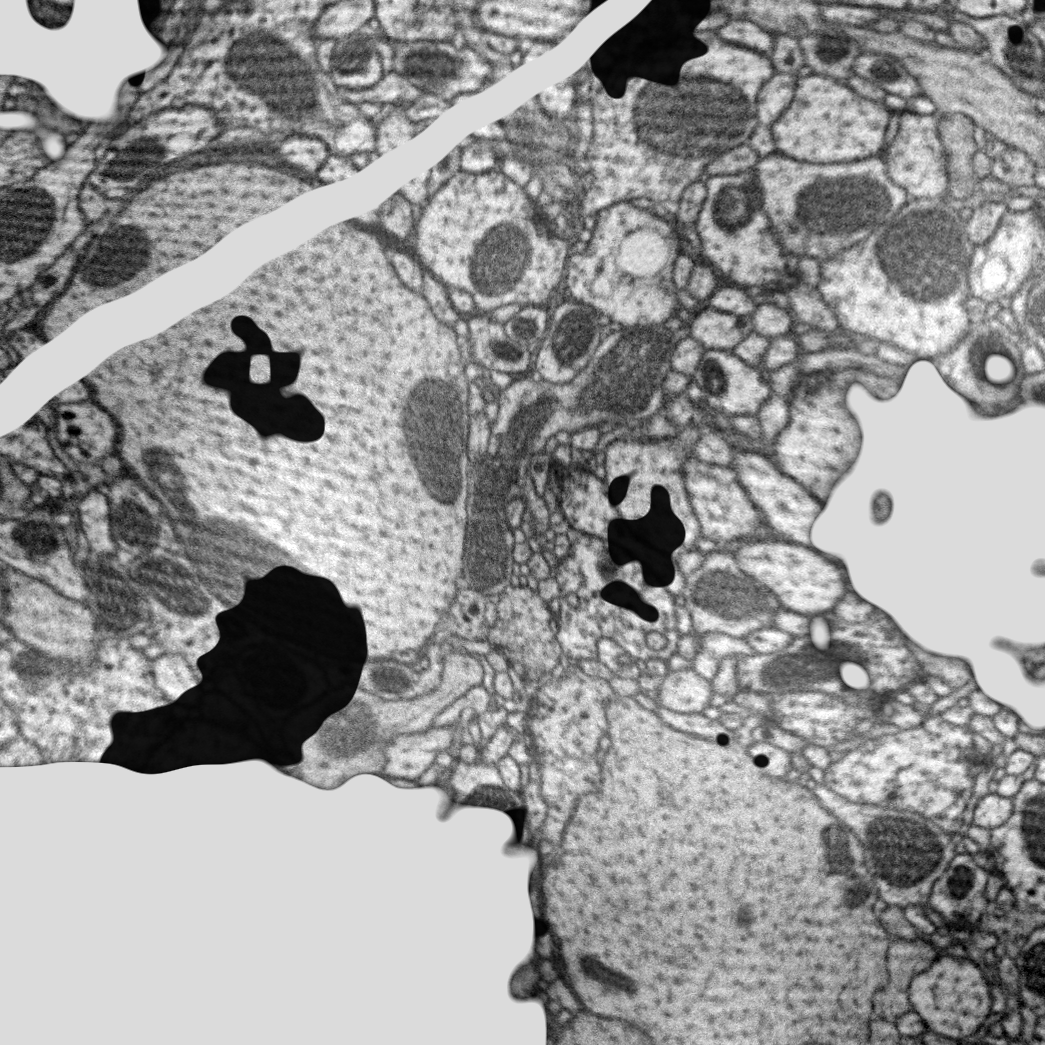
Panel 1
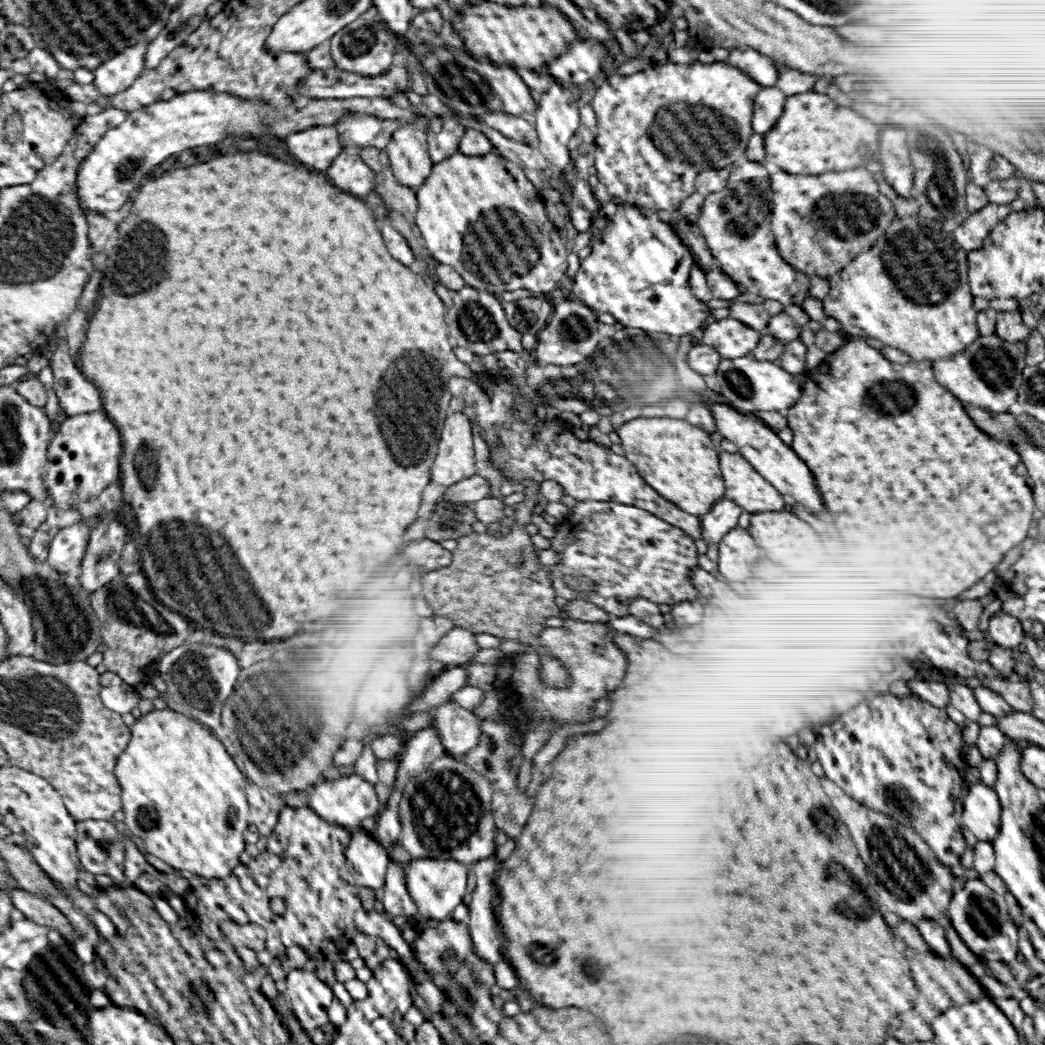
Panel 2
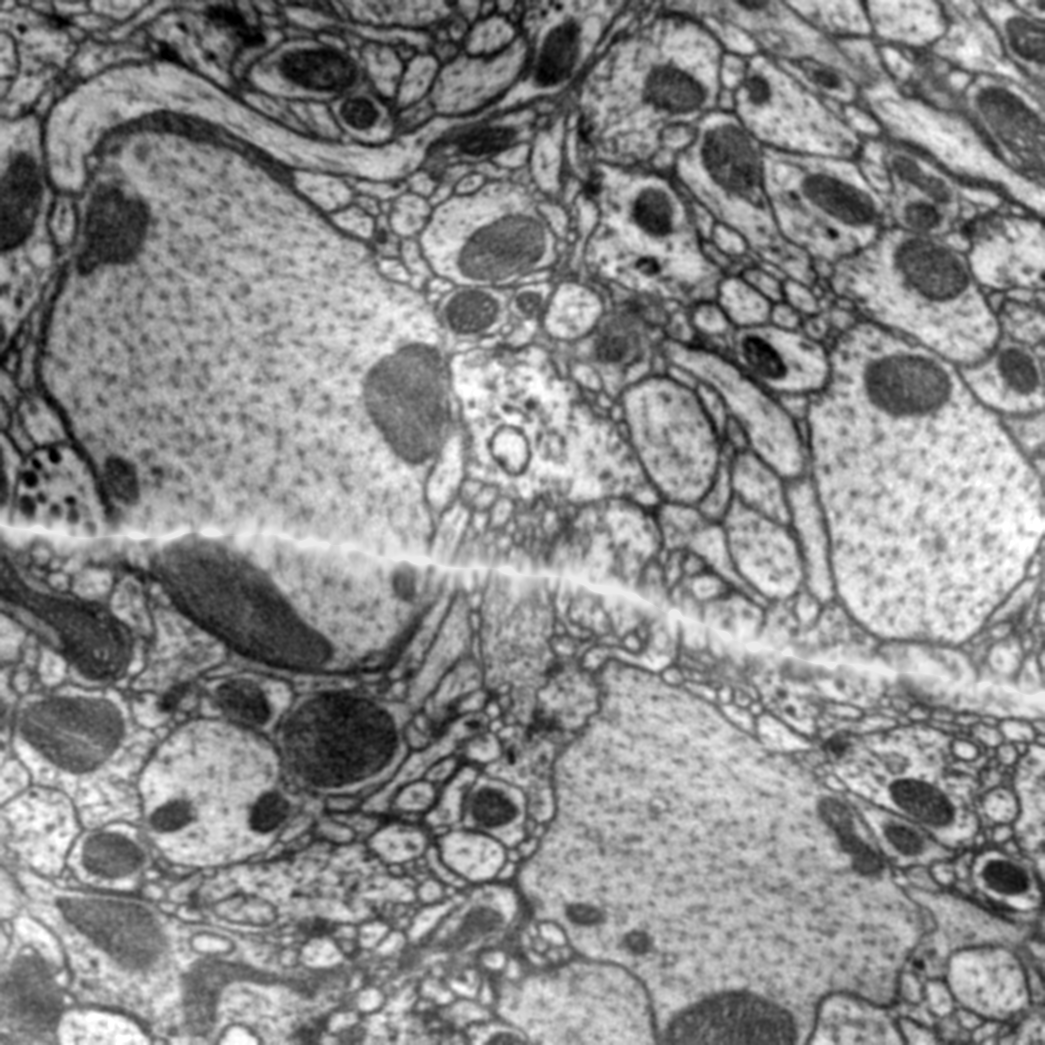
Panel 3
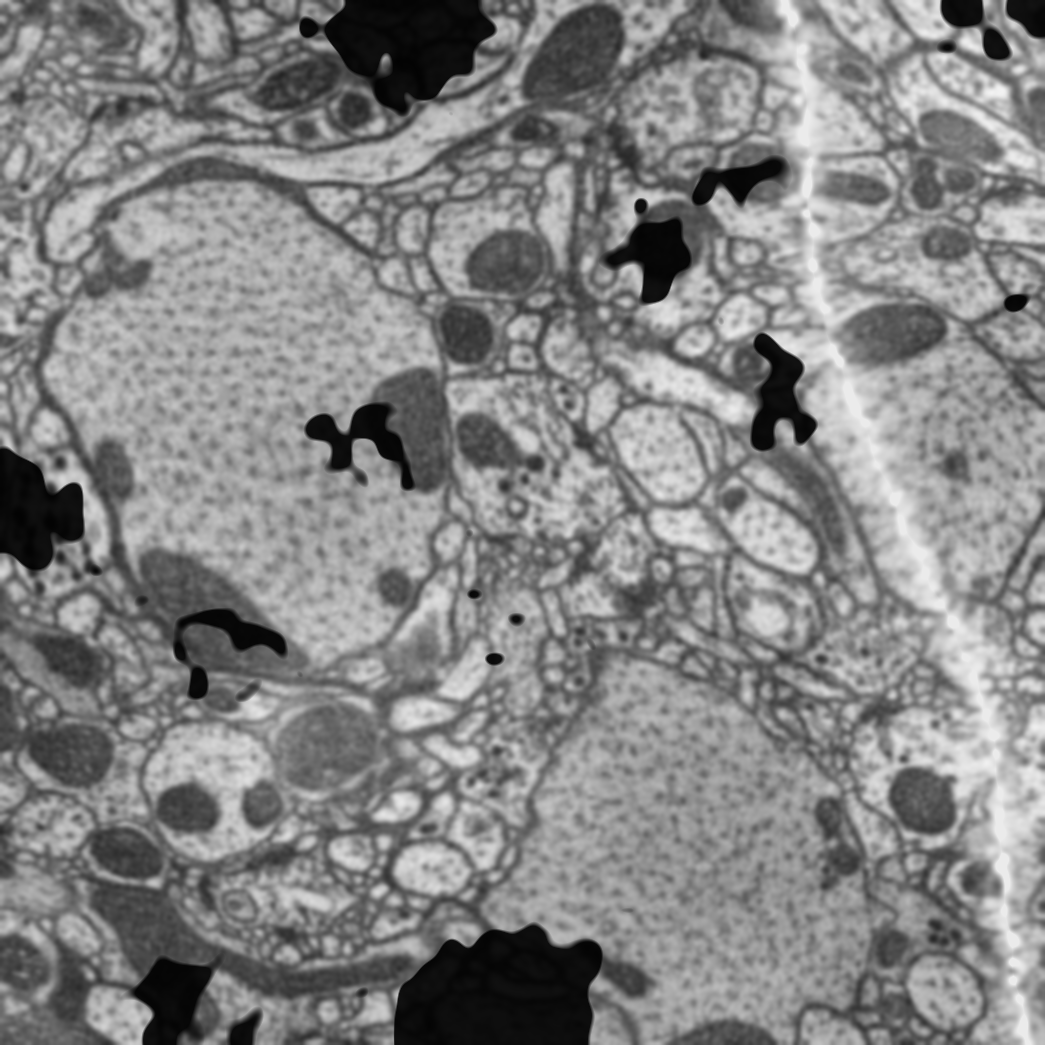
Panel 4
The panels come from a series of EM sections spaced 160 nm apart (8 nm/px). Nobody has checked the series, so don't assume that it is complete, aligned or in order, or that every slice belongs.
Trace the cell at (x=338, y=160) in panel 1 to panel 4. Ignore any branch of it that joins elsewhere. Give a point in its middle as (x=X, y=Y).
(x=365, y=228)

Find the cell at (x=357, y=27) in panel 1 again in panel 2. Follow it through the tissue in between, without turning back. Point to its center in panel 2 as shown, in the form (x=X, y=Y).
(x=329, y=9)

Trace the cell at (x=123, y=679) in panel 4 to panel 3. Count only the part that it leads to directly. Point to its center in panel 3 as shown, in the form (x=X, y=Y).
(x=130, y=603)

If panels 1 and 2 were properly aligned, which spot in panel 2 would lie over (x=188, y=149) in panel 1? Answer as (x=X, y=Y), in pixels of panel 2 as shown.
(x=184, y=145)

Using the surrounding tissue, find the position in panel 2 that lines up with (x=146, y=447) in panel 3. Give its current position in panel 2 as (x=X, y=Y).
(x=176, y=426)

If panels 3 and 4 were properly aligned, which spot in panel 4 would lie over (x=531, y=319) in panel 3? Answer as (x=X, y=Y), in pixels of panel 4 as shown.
(x=524, y=348)

